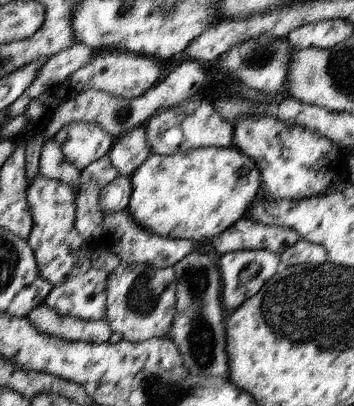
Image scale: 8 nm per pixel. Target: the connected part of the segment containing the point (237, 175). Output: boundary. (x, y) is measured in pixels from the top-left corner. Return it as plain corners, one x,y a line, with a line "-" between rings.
200,147
184,154
164,156
151,153
136,168
136,172
132,172
130,184
132,184
132,196
127,209
130,216
136,220
136,224
158,236
188,239
200,244
212,241
244,217
248,212
248,204
253,202
256,194
262,189
263,179
256,162
238,148

